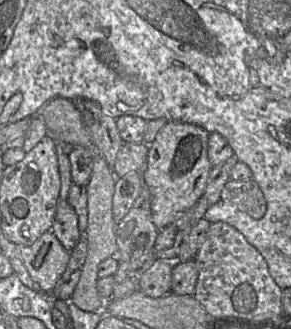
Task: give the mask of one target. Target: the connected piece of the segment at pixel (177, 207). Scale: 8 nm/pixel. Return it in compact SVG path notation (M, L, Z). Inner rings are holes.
M168 121L148 145L147 162L141 176L151 195L152 220L159 231L203 195L212 169L207 153L209 134L194 124Z

